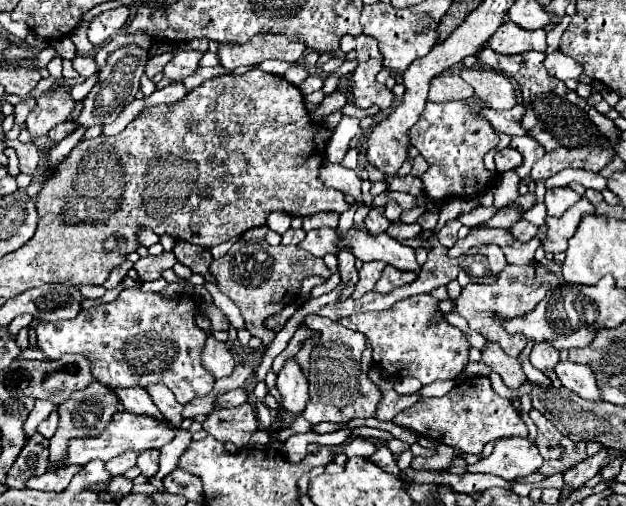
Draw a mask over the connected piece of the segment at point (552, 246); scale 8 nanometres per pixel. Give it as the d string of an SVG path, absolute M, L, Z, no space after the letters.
M583 197L579 199L573 207L569 207L559 219L555 217L547 217L545 225L547 225L547 235L541 241L541 247L545 249L545 253L557 255L563 253L567 249L567 241L573 237L573 233L579 227L579 221L583 215L587 213L595 213L593 205Z

